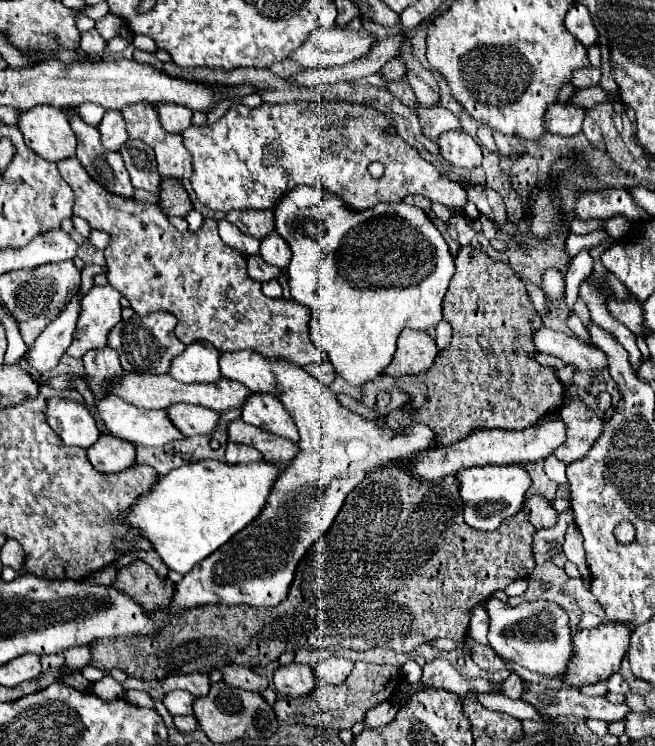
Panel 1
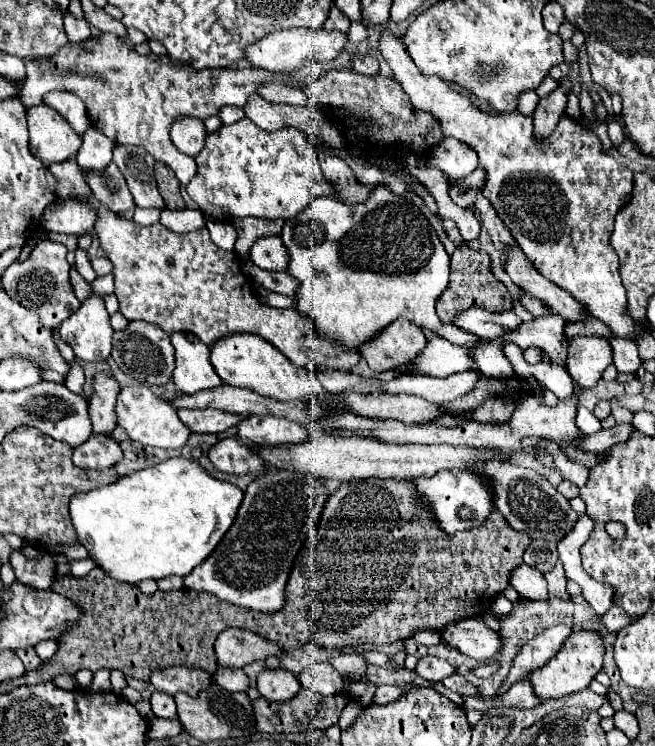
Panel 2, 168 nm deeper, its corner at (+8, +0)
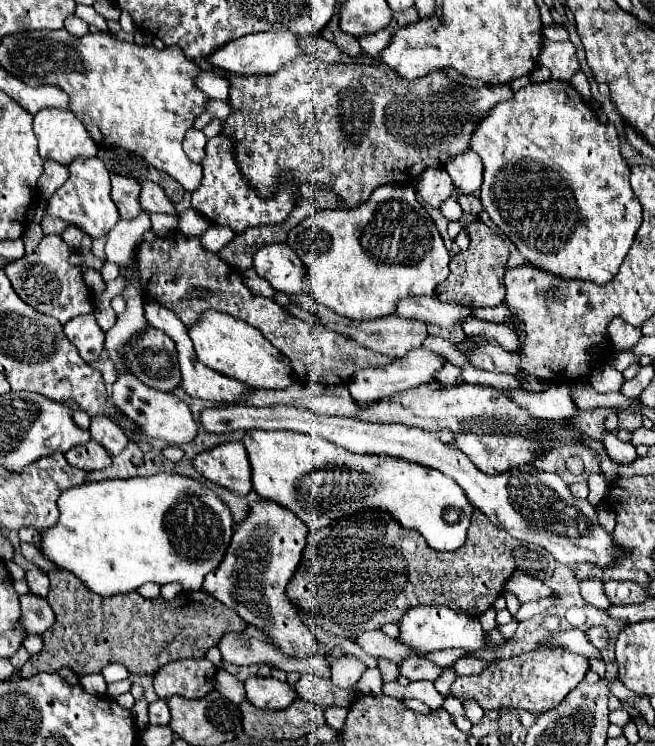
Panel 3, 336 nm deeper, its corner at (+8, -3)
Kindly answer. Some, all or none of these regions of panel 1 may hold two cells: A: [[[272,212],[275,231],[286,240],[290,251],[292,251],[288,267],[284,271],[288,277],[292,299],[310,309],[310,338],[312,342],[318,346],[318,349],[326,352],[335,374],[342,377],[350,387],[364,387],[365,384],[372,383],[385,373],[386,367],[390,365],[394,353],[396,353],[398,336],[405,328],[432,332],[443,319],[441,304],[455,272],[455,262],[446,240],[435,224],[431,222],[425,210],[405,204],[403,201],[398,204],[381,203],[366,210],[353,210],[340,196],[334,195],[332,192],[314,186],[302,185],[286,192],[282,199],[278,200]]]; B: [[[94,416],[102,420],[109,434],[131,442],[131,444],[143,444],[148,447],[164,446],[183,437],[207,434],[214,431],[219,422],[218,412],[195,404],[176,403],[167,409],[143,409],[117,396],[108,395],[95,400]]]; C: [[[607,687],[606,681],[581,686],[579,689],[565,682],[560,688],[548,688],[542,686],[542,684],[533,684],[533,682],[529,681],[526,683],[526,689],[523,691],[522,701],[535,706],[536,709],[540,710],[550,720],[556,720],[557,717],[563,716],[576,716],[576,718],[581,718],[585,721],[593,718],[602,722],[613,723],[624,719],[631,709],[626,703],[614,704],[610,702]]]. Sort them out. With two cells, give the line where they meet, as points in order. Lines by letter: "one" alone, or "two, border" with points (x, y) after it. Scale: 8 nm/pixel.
A: one
B: two, border (165, 409), (168, 419), (183, 436)
C: two, border (579, 688), (586, 695), (594, 697), (603, 694), (607, 695)

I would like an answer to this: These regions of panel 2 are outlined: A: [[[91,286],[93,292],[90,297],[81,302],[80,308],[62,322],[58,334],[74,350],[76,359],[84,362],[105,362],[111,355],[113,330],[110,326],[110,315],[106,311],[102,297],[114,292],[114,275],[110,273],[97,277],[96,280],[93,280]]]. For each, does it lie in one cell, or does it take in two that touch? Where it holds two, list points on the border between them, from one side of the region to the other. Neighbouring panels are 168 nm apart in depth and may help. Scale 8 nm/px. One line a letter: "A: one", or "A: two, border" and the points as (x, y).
A: one

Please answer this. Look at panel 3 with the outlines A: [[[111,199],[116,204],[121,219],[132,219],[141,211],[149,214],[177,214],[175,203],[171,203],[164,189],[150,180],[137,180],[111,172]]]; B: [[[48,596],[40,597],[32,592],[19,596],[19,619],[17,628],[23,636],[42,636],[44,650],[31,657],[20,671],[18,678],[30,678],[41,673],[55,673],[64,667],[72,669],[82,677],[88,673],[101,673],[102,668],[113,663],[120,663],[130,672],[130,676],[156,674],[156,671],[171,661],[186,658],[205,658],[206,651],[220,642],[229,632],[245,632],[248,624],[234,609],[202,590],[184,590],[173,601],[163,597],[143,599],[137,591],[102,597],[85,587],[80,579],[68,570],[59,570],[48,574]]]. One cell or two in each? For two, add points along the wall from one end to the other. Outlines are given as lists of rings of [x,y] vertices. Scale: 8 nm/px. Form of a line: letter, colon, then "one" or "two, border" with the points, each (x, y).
A: two, border (137, 180), (136, 182), (140, 188), (138, 201), (142, 210)
B: two, border (46, 598), (55, 616), (55, 620), (41, 635)

